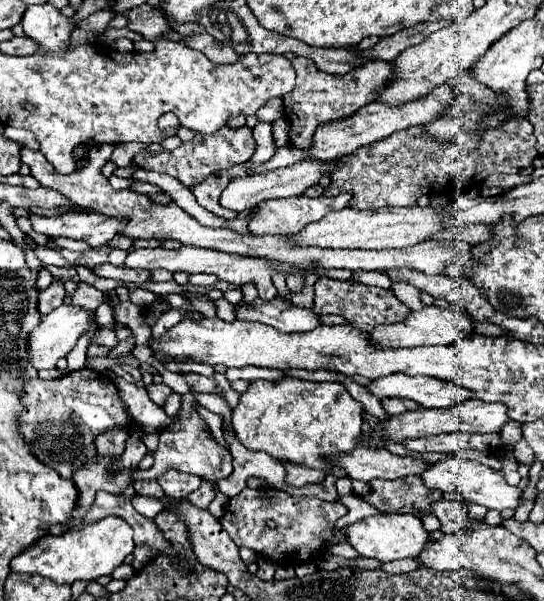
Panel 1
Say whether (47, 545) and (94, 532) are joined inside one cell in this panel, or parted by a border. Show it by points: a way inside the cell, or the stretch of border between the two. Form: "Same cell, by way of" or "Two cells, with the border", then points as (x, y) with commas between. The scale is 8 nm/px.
Same cell, by way of (77, 551)

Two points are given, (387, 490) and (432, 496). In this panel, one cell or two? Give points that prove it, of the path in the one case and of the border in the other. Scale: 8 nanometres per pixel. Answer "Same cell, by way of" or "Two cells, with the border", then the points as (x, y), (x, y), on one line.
Same cell, by way of (408, 497)

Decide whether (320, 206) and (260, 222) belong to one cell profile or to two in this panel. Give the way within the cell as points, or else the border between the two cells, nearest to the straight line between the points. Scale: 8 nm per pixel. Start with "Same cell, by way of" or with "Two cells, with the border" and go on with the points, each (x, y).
Same cell, by way of (306, 216), (271, 222)

